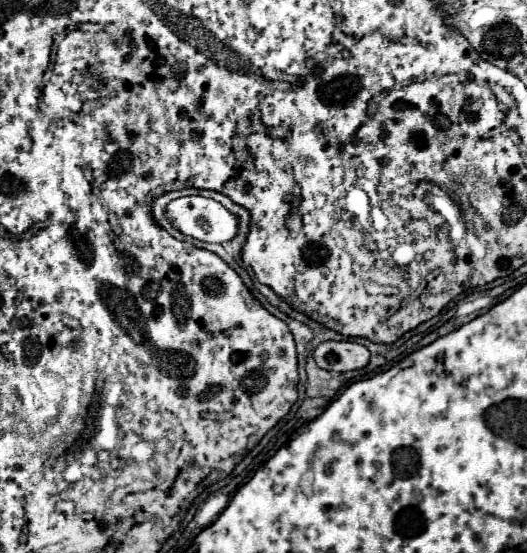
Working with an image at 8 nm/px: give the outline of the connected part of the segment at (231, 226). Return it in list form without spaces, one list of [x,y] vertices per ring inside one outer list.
[[[180,197],[168,205],[168,219],[184,235],[208,243],[228,243],[238,233],[240,219],[222,203],[206,197]]]

